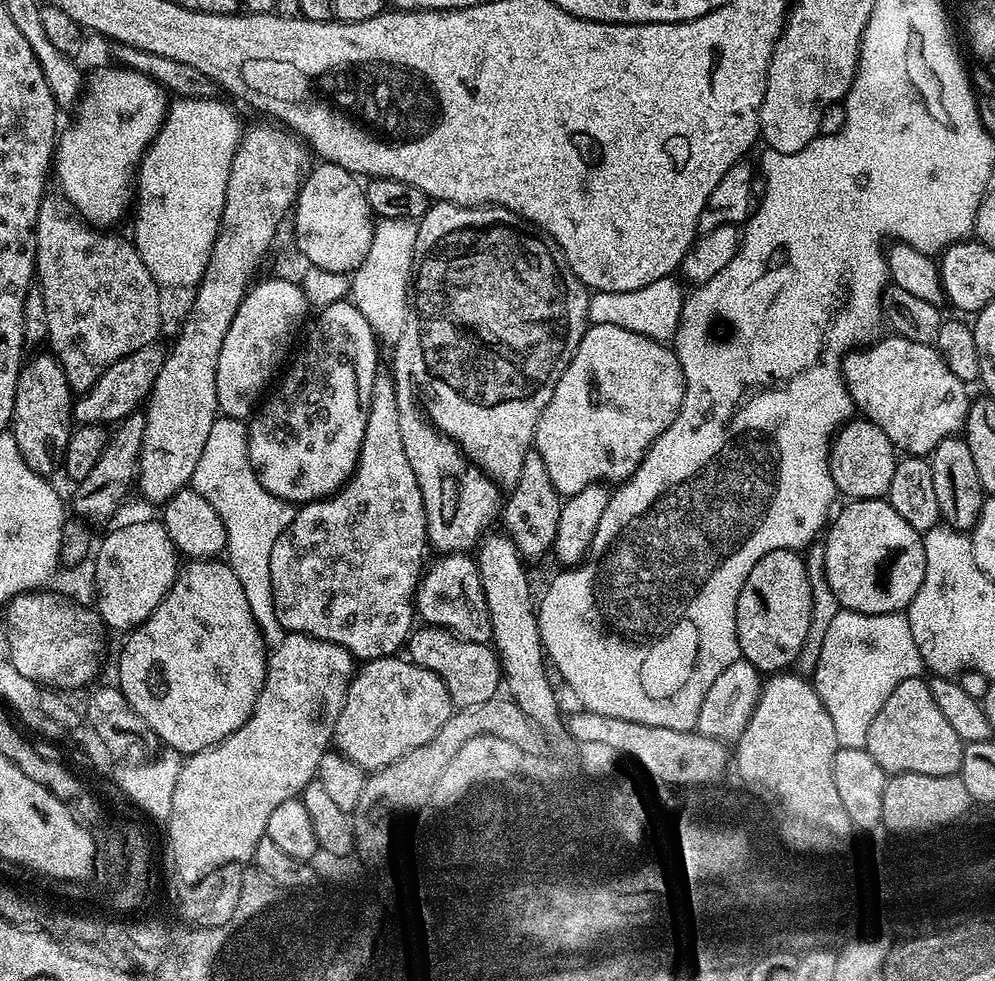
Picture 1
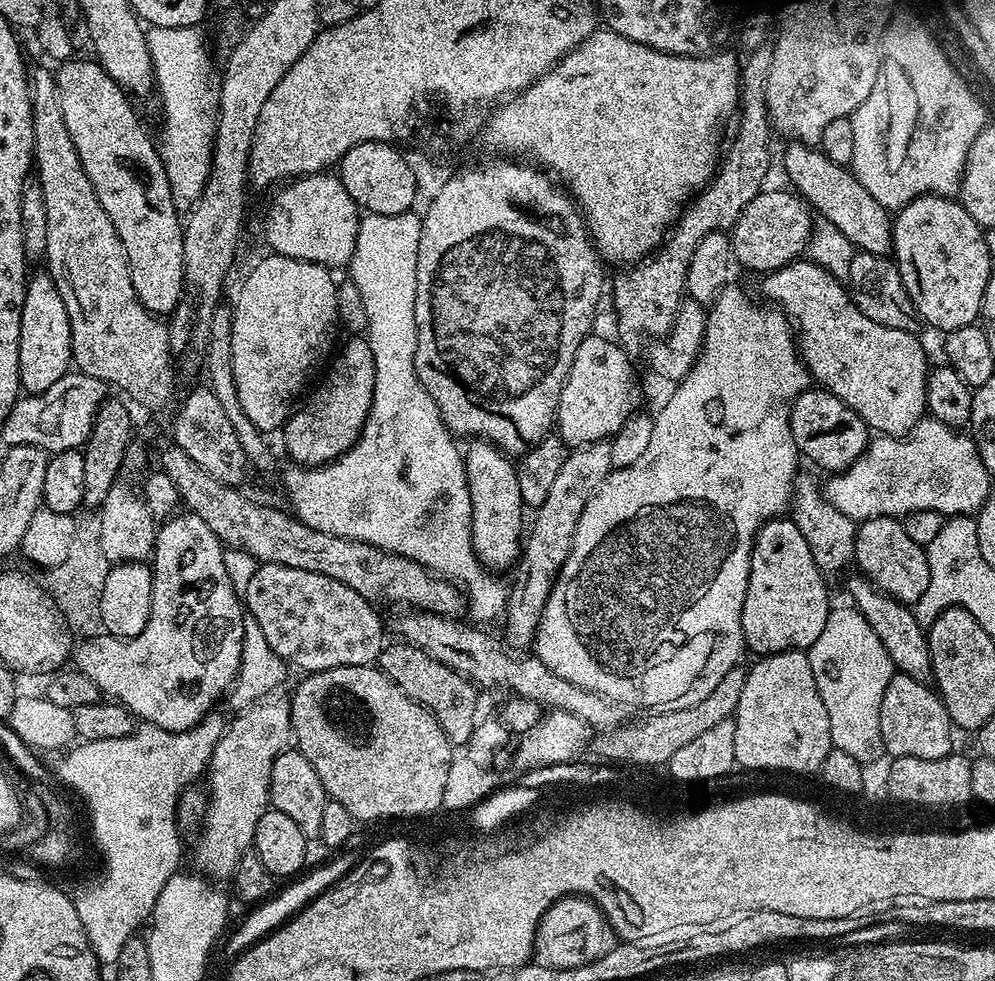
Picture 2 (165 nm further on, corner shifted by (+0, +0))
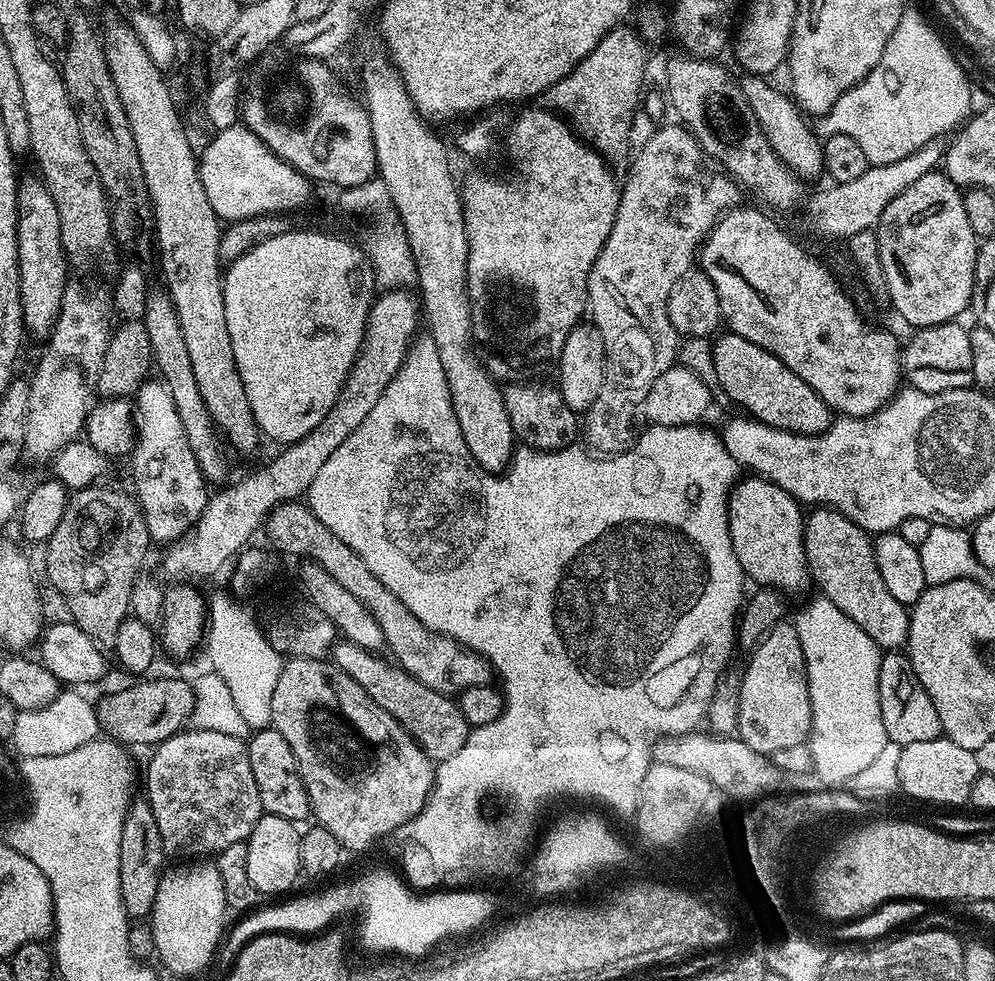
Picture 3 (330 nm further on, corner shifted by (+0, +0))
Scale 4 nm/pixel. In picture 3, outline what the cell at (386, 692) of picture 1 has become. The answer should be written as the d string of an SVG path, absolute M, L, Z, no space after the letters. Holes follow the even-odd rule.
M292 658L283 665L278 684L274 689L271 727L276 728L278 734L282 734L282 738L286 738L286 742L290 742L290 750L294 750L300 777L306 786L306 794L310 798L311 819L319 827L330 830L330 834L334 834L334 838L338 838L338 842L349 853L364 852L375 840L380 840L383 836L391 837L397 828L413 820L428 800L432 783L436 777L434 761L420 749L418 742L393 716L386 714L386 710L382 710L382 706L378 706L378 702L374 702L374 698L370 698L370 694L366 694L366 690L362 690L362 686L358 686L358 682L354 682L354 678L347 676L343 670L327 659ZM314 708L318 708L318 714L312 712ZM306 712L308 712L308 716L306 716ZM312 716L318 716L318 740L322 740L320 738L320 730L322 730L322 732L326 732L324 738L334 738L334 742L336 742L336 734L330 736L328 730L336 732L336 728L332 728L332 724L334 722L338 724L338 750L322 750L326 744L324 742L316 744L316 740L312 738L312 722L314 722ZM306 718L308 718L308 726L310 726L308 730L306 730ZM340 724L368 724L368 740L366 740L368 752ZM340 728L344 732L344 738L342 738L344 750L340 750ZM314 746L318 750L314 750ZM358 748L360 748L360 756L362 756L360 768L358 768L358 754L356 754Z

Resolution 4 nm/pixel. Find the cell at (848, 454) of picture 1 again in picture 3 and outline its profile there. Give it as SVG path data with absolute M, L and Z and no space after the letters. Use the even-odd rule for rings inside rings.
M728 330L725 333L725 336L717 335L711 341L715 383L724 387L725 394L740 407L737 409L743 410L749 417L761 420L763 424L787 432L807 436L827 432L834 419L832 409L826 402L822 402L822 398L818 398L818 394L814 394L814 390L810 390L810 386L806 386L806 382L802 382L802 378L798 378L798 374L794 374L794 370L737 332Z

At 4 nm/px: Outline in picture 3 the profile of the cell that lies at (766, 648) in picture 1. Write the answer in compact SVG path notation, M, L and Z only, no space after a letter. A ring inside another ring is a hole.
M755 474L747 478L735 484L728 495L730 542L734 546L740 569L749 581L757 580L757 585L774 588L785 594L800 592L810 584L804 549L806 516L802 505L774 482Z

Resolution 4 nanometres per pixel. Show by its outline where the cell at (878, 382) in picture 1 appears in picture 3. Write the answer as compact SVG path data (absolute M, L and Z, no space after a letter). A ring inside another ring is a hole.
M737 206L731 208L730 211L721 216L720 221L712 227L711 234L705 238L701 244L698 253L699 267L710 278L710 282L714 282L714 290L718 290L718 302L720 303L720 315L723 323L727 325L733 332L737 332L742 338L746 338L750 342L754 342L754 346L762 346L762 350L766 350L770 354L774 354L784 363L790 370L794 370L794 374L798 374L798 378L802 378L802 382L806 382L806 386L810 386L810 390L814 390L814 394L818 394L818 398L822 398L822 402L826 402L833 413L840 416L869 416L874 414L884 404L888 403L893 396L896 395L902 384L902 344L896 341L896 336L892 332L887 332L884 328L871 328L870 325L864 324L864 316L856 309L856 304L850 297L844 293L844 288L838 281L832 277L832 272L820 260L815 260L806 249L800 244L795 244L770 217L767 211L756 208L744 208L745 206Z

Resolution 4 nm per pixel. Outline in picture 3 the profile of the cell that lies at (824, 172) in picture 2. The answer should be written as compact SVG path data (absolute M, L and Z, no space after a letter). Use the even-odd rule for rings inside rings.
M744 74L741 77L738 83L742 94L750 110L754 110L754 118L758 118L758 126L762 126L762 134L766 134L774 154L778 154L778 158L782 158L782 162L786 162L786 166L790 166L801 178L821 175L824 172L821 137L814 131L813 125L806 119L805 113L801 112L791 95L785 89L783 92L782 89L775 88L771 84L773 82L771 79L751 74Z

